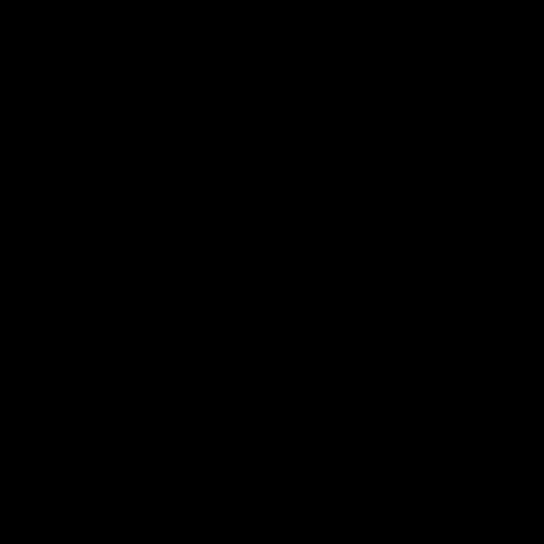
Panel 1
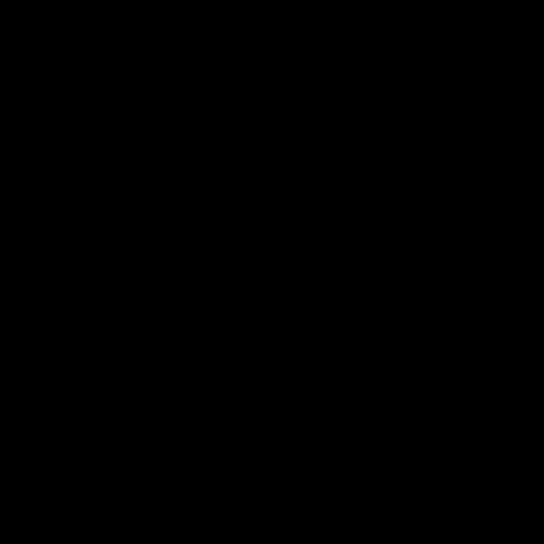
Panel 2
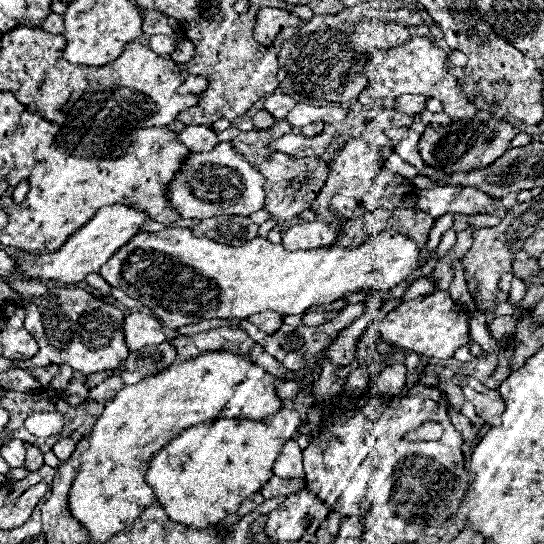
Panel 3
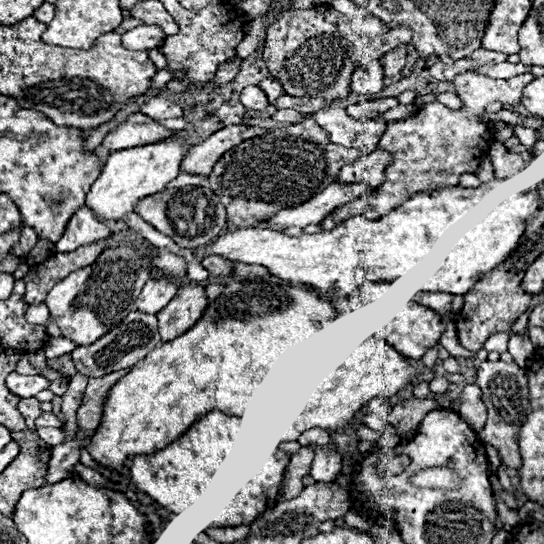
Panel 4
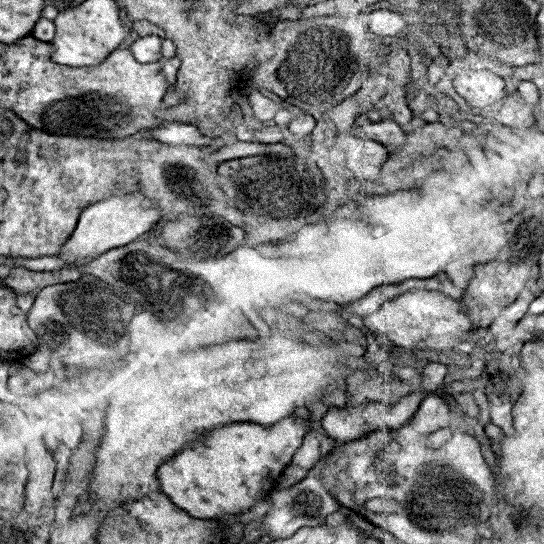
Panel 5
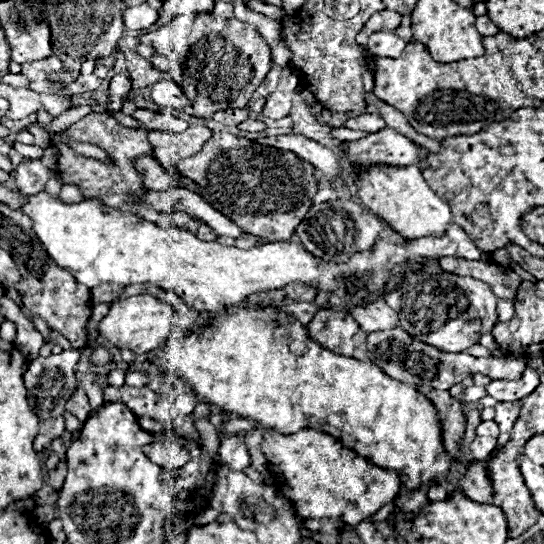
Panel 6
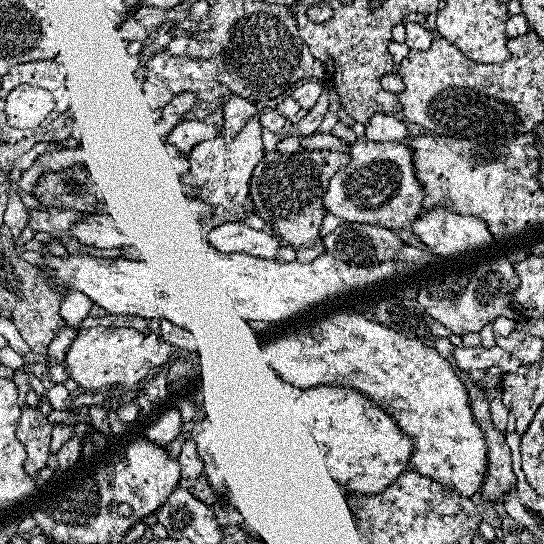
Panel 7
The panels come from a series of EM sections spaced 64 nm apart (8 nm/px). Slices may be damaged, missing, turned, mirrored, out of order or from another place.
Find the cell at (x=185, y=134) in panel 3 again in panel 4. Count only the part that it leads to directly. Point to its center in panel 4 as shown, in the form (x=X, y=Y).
(x=157, y=108)

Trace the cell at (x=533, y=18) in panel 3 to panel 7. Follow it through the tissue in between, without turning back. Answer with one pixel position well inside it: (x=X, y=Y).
(x=16, y=31)

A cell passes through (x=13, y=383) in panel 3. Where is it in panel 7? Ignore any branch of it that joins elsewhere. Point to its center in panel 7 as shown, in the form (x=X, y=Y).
(x=527, y=349)

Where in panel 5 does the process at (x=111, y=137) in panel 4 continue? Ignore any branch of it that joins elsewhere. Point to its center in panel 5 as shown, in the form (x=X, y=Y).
(x=183, y=182)

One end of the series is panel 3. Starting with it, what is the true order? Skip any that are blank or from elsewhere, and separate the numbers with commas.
3, 7, 5, 6, 4

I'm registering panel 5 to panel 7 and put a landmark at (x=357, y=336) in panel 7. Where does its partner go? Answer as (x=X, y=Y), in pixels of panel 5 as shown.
(x=208, y=373)

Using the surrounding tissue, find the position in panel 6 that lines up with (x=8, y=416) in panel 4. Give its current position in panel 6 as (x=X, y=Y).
(x=528, y=422)

